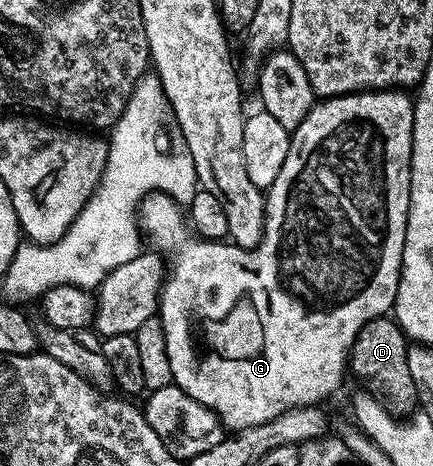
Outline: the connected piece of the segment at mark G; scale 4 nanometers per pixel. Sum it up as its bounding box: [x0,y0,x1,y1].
[137,89,415,432]

